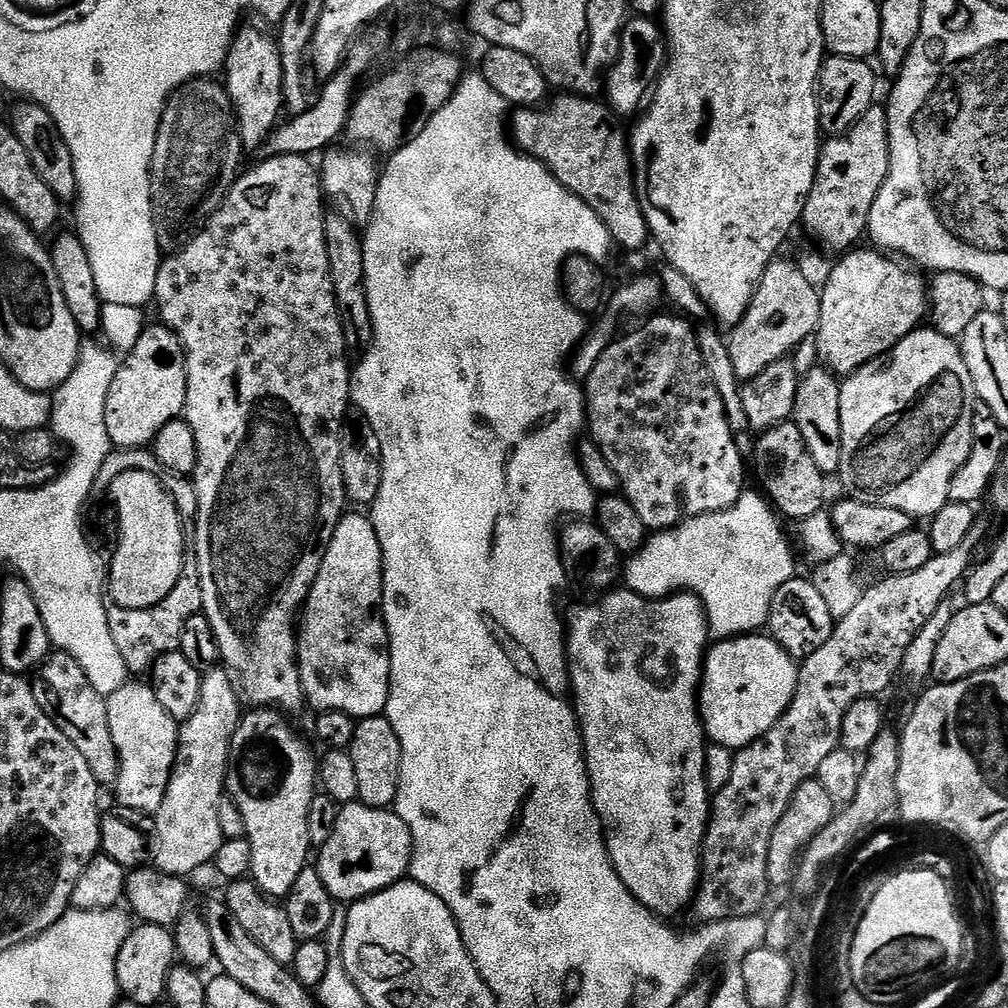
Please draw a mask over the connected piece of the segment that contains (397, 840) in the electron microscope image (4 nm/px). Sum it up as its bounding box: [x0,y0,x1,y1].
[314,802,412,902]

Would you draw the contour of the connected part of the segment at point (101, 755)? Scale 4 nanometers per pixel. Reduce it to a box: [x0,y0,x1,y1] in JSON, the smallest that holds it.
[31,650,120,786]

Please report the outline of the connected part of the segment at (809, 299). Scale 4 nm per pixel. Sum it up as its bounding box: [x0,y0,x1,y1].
[727,258,820,382]

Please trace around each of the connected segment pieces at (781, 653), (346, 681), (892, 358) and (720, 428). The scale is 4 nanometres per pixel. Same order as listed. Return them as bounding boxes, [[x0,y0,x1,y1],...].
[[698,634,797,750],[296,511,390,718],[838,326,977,518],[583,315,746,533]]

